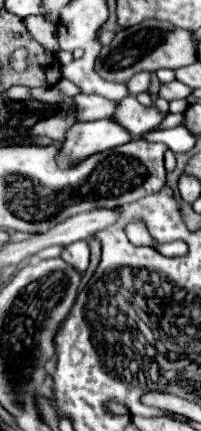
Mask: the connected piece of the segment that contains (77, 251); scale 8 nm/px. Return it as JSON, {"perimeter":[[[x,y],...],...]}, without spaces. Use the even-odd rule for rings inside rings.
{"perimeter":[[[82,240],[67,245],[61,253],[61,258],[80,273],[85,272],[90,261],[88,243]]]}

